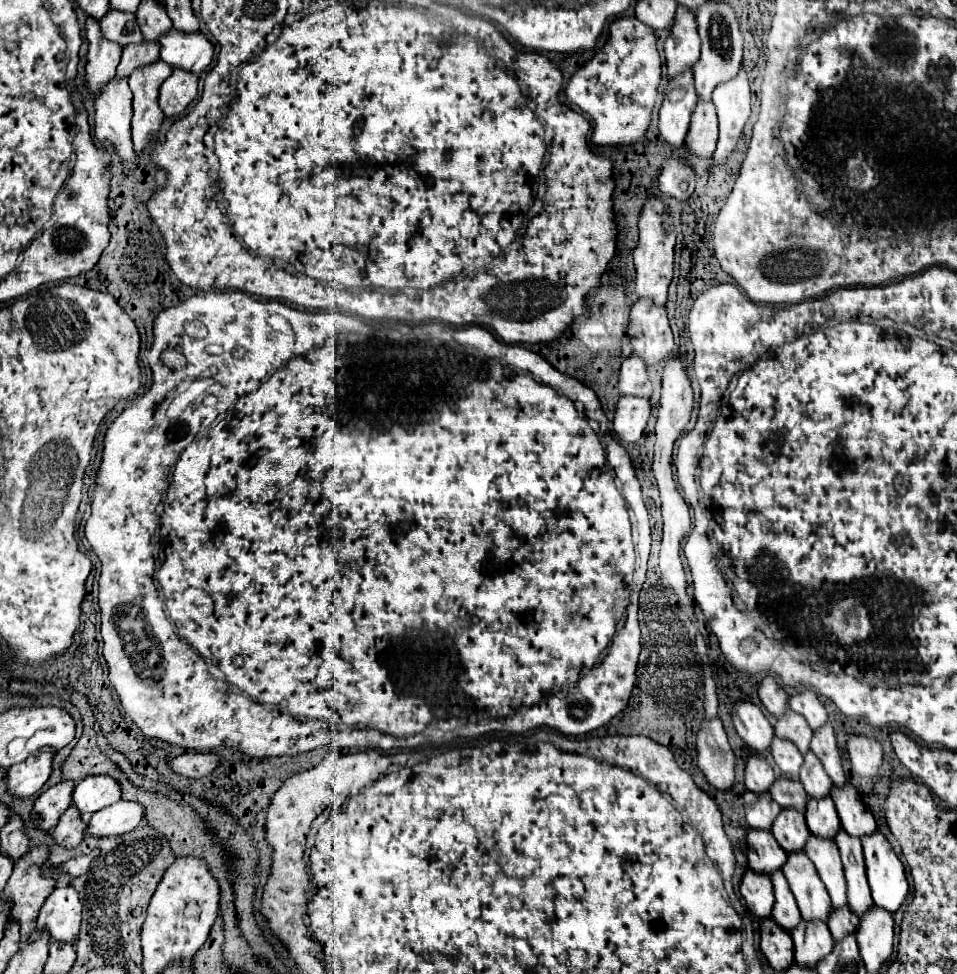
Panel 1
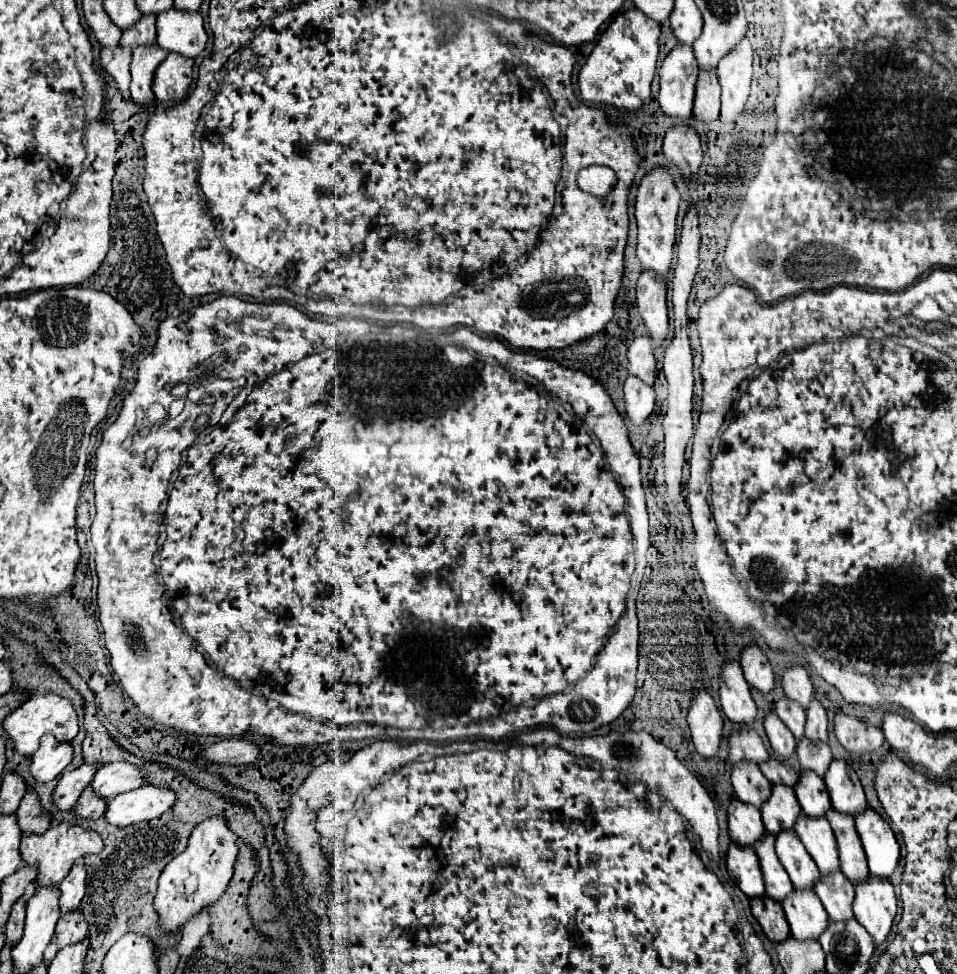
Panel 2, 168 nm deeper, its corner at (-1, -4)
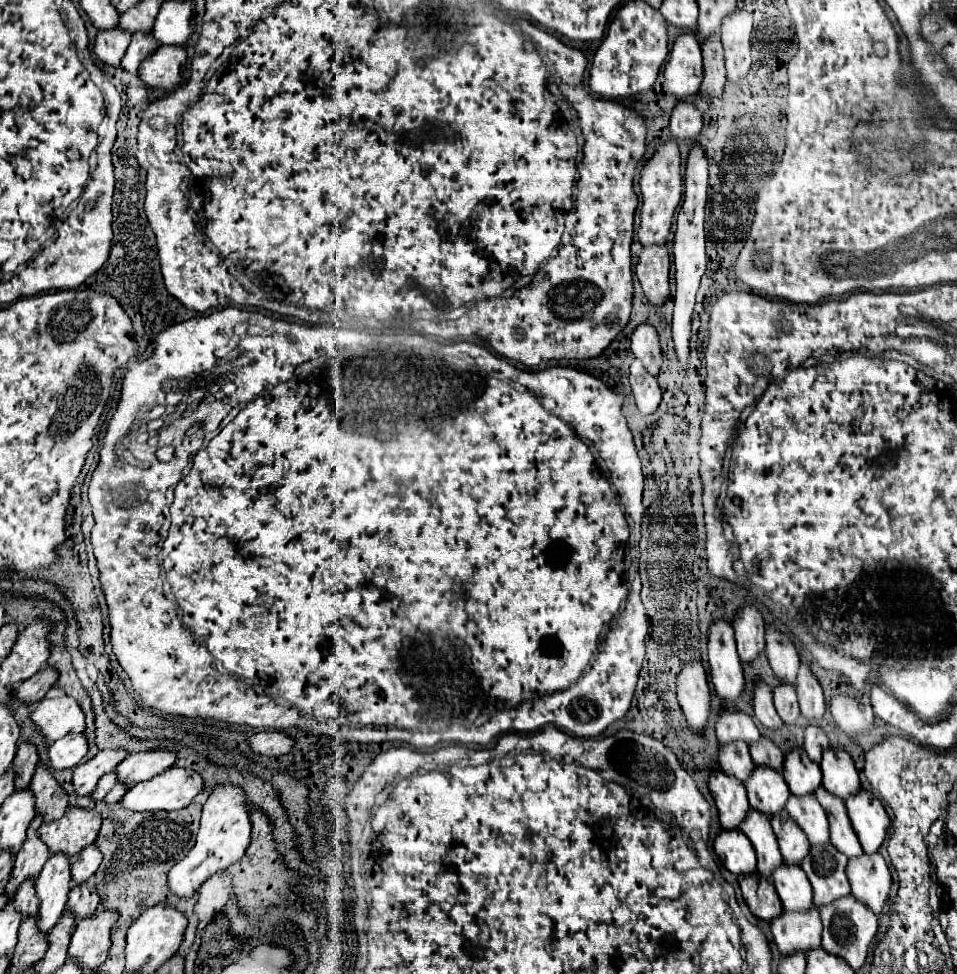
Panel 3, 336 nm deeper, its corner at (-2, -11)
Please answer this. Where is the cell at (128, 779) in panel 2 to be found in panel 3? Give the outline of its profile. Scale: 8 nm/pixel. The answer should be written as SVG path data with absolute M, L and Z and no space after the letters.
M150 750L132 754L126 760L122 760L116 766L116 776L126 784L126 788L134 788L134 784L140 784L140 780L150 780L158 776L158 772L164 772L174 764L176 756L166 750Z

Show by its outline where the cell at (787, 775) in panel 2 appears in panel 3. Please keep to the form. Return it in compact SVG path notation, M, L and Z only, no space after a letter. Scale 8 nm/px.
M760 738L758 744L750 744L750 756L754 760L754 764L758 766L768 766L776 772L782 772L782 766L784 766L784 756L780 752L780 748L766 740L766 738Z

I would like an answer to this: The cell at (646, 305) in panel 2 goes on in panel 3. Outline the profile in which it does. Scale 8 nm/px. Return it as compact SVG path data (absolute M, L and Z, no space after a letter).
M666 246L642 248L640 260L636 266L636 276L640 280L644 296L656 308L660 308L670 296L668 268L670 268L670 256Z

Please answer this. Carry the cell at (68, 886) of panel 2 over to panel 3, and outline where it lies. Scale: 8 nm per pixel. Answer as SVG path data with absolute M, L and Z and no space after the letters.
M94 844L84 848L72 862L72 880L74 880L74 884L82 884L82 882L90 880L94 876L94 872L98 870L100 862L102 862L102 854L98 852L98 848Z

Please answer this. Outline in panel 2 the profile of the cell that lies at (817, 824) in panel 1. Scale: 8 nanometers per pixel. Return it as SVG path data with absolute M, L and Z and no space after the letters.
M801 771L797 785L793 785L793 791L797 795L801 809L811 817L823 815L831 807L829 793L825 789L825 781L821 777L817 777L817 773Z

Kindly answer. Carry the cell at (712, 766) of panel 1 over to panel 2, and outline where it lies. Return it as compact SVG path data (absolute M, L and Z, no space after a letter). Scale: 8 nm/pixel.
M699 689L691 697L687 723L689 723L691 737L693 737L693 743L695 743L695 749L699 751L699 755L713 757L721 743L723 719L707 689Z

